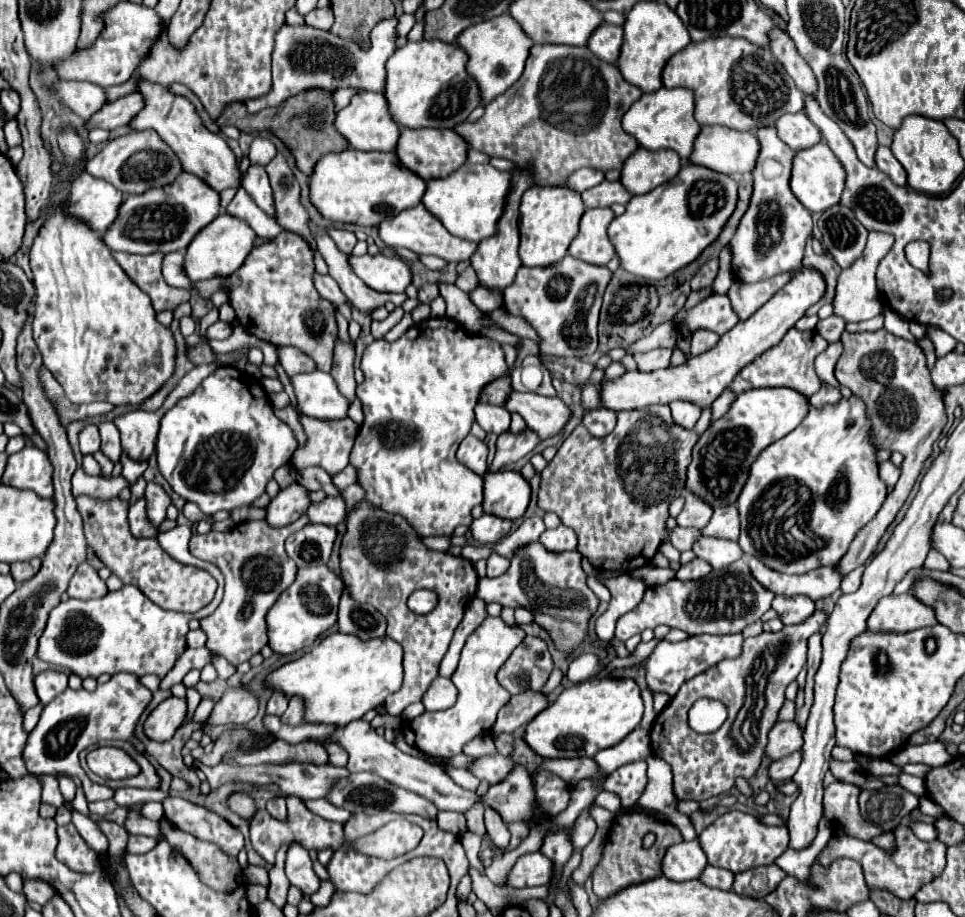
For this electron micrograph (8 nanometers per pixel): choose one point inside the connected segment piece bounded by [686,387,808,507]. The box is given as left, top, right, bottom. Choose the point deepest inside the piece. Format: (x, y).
(720, 460)

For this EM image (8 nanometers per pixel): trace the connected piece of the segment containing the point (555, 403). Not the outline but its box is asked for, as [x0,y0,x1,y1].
[504,391,572,439]

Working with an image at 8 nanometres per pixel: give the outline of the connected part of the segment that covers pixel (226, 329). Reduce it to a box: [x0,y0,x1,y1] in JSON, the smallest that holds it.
[206,321,232,339]

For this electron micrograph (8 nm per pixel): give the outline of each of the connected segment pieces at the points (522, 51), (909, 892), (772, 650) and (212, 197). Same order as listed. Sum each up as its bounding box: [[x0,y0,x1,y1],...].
[[456,15,534,105],[818,826,946,899],[650,609,826,801],[102,173,220,253]]

